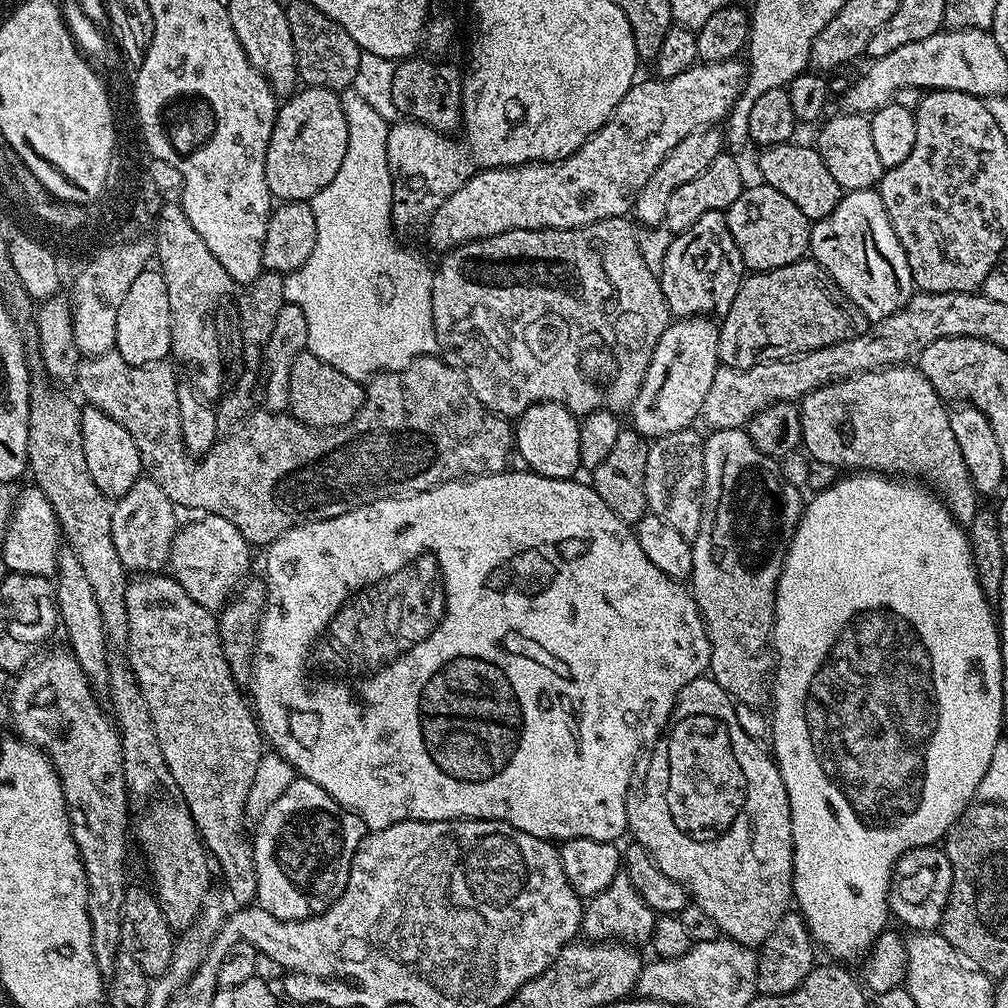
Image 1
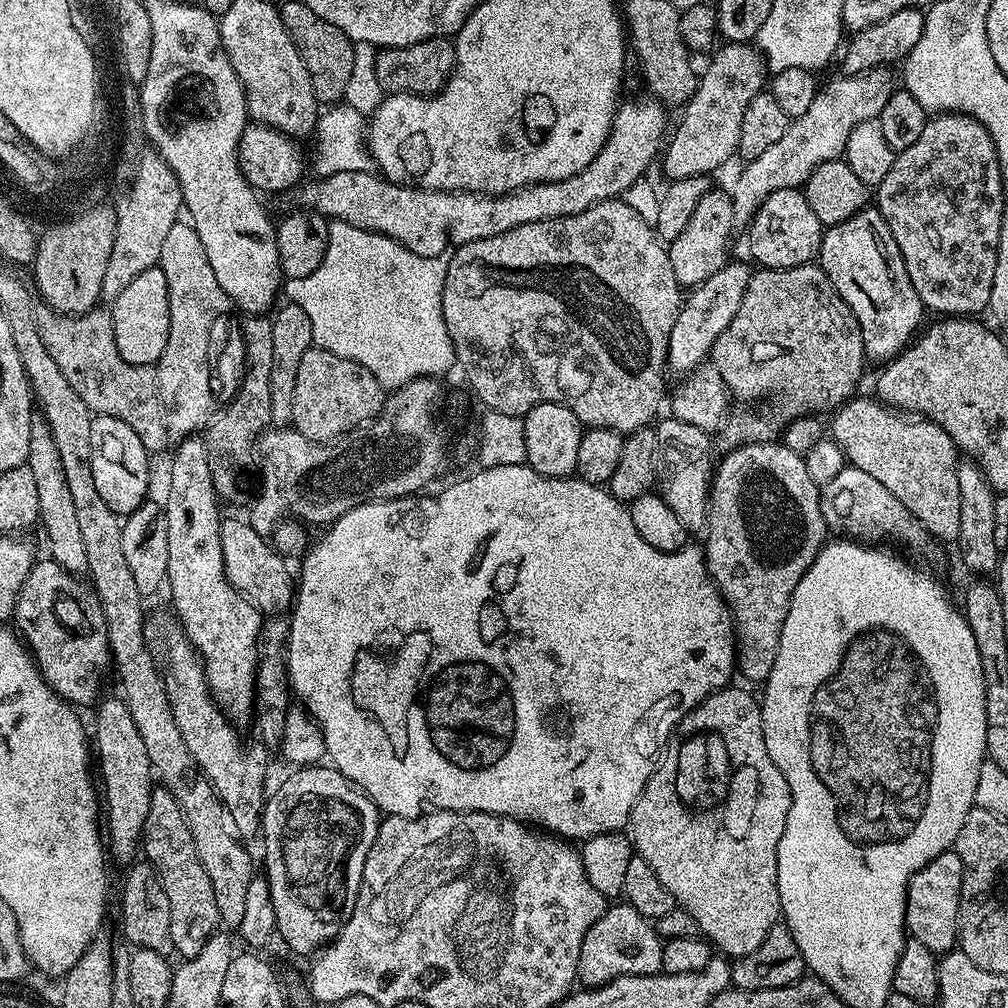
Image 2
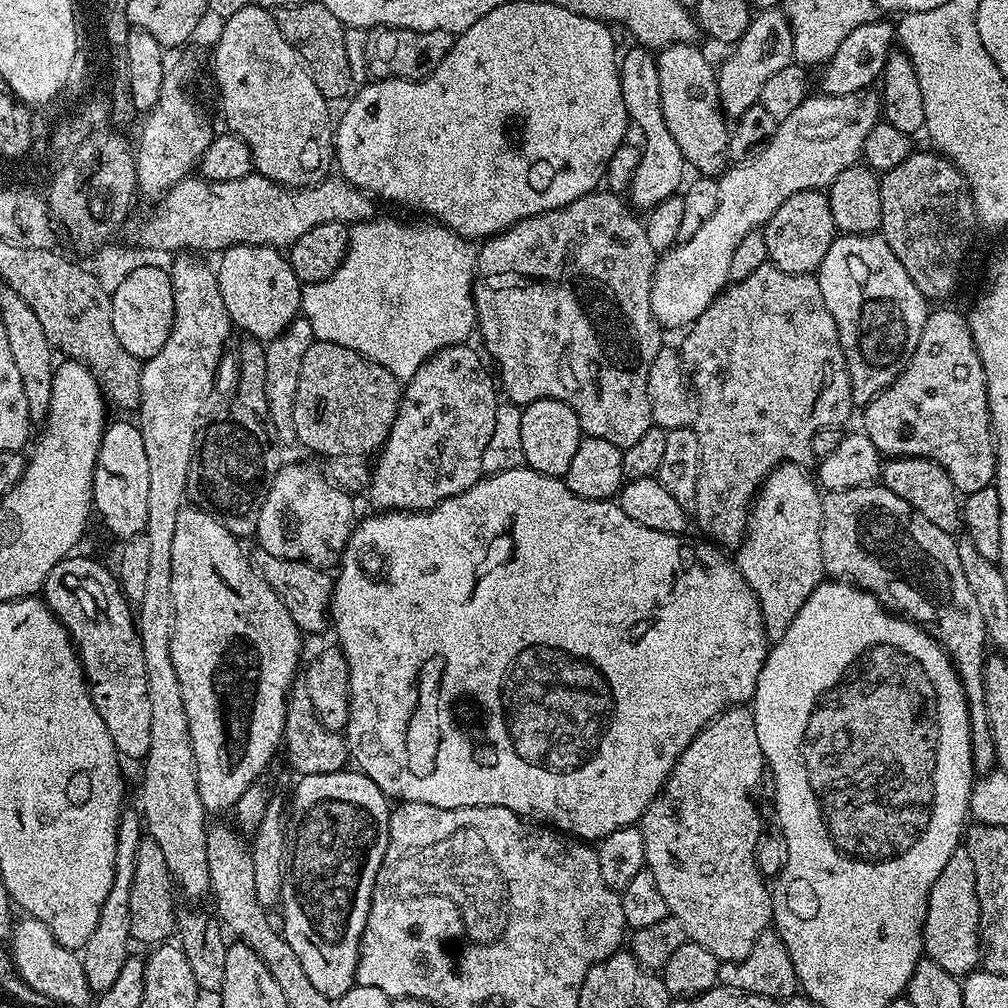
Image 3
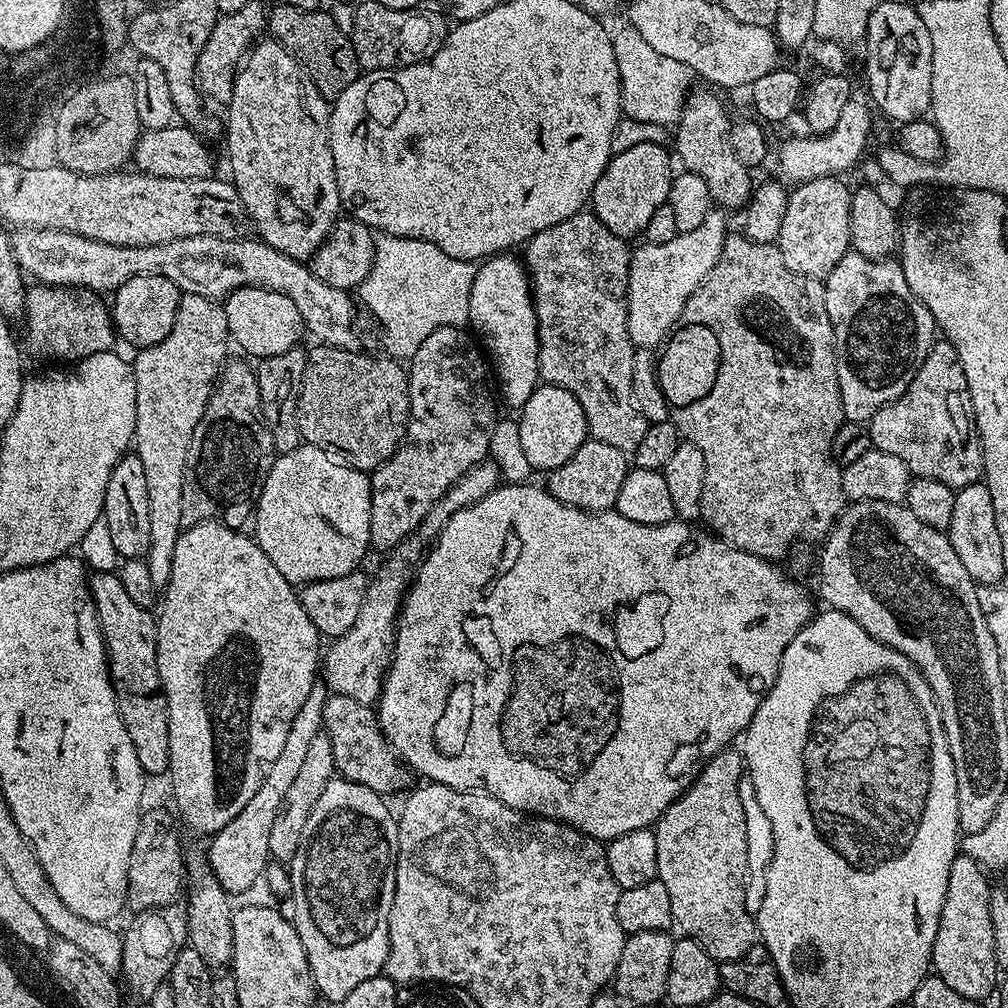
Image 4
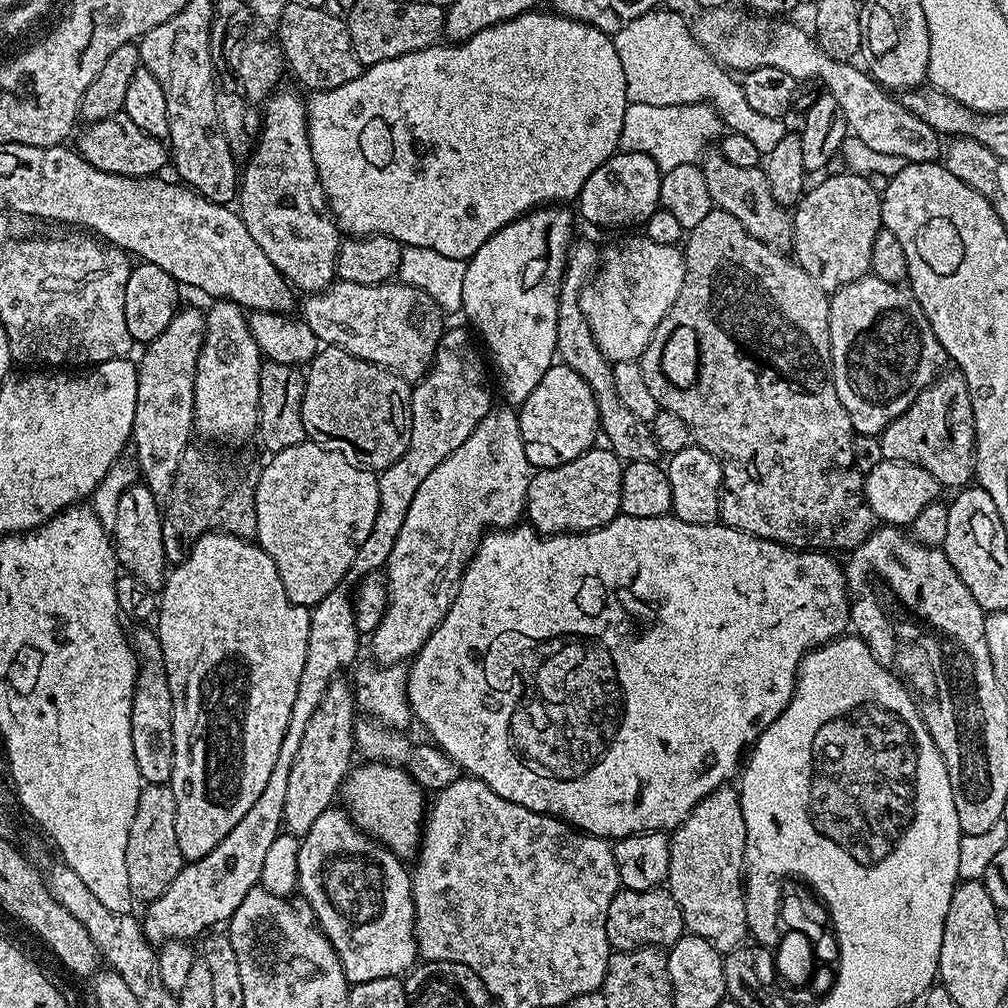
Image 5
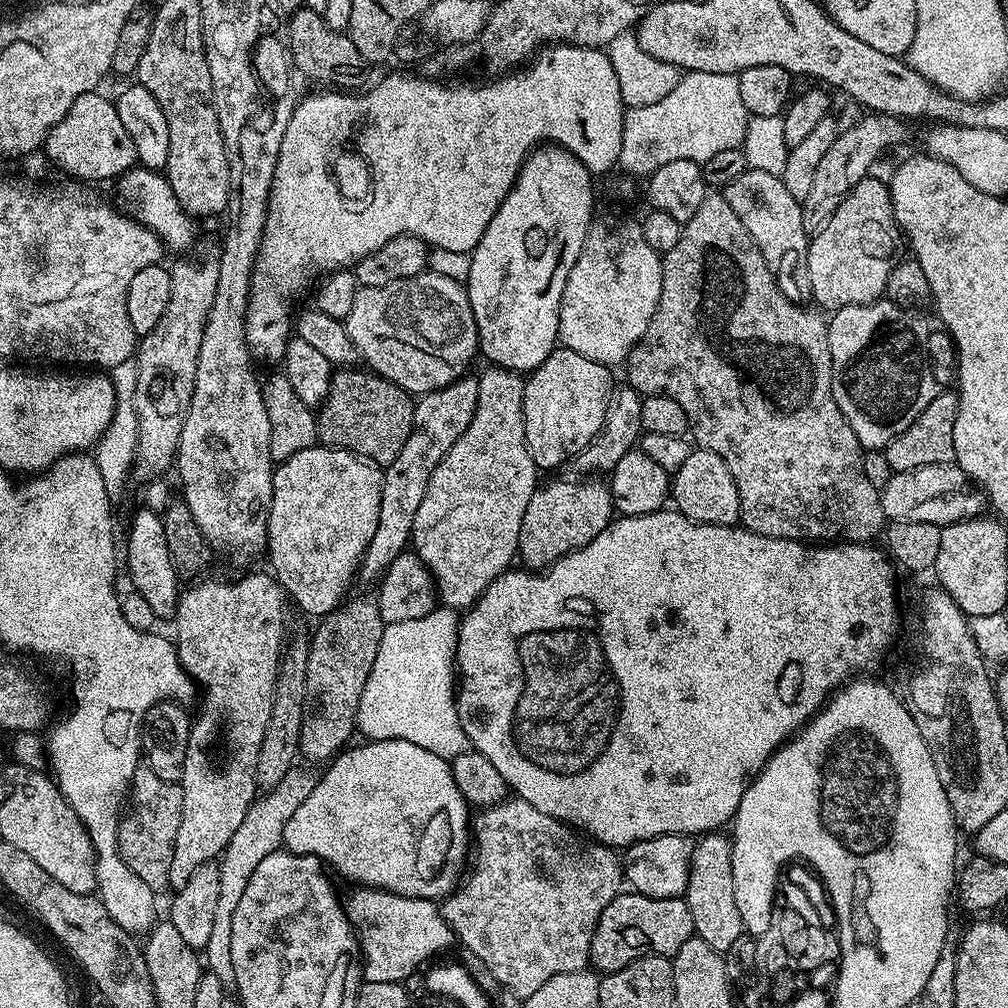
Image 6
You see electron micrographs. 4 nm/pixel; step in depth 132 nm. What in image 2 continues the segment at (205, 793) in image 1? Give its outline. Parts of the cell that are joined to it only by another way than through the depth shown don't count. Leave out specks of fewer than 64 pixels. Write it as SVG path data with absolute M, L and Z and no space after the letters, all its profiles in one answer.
M171 611L164 612L153 620L151 617L146 624L146 635L148 647L162 669L170 710L174 714L174 722L178 722L186 750L190 750L197 768L212 783L212 789L218 794L234 828L236 823L235 831L241 837L252 836L255 832L257 835L262 828L266 803L264 779L268 776L269 749L260 742L256 742L253 748L247 748L240 741L239 734L232 729L235 728L233 721L224 715L208 690L204 662L200 659L199 652L188 641L188 635Z

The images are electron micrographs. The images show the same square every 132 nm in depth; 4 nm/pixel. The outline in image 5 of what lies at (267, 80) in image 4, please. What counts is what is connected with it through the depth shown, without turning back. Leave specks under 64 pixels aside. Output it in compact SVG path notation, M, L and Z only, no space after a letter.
M273 91L262 109L260 135L247 153L248 165L243 165L238 180L238 211L254 242L262 246L266 258L276 264L293 289L319 294L337 279L336 251L342 233L336 227L314 166L305 97L280 91Z

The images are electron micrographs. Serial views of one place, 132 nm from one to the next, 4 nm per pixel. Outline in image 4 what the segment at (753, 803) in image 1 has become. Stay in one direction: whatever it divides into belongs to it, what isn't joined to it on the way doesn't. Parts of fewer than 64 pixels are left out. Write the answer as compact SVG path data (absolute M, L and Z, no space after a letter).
M722 751L717 756L713 756L707 764L703 765L693 784L660 815L659 820L654 825L656 841L658 842L656 879L662 882L662 886L666 886L666 891L670 894L670 910L672 911L675 927L677 929L680 927L684 931L681 933L687 939L698 942L698 946L702 946L702 950L706 950L706 954L710 954L710 958L717 962L742 958L742 954L746 954L746 950L750 950L758 940L756 922L753 913L750 911L750 904L748 908L747 902L744 901L744 875L748 872L748 816L744 813L743 802L740 801L740 776L742 780L746 772L746 765L743 755L739 751L732 751Z

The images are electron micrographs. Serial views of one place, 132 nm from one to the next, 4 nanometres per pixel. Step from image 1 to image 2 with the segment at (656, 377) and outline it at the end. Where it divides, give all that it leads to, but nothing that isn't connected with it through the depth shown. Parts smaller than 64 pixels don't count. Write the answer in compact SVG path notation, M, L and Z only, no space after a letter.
M729 262L724 264L718 274L706 278L706 282L697 284L687 293L686 303L674 322L674 330L670 330L667 367L671 371L673 368L679 374L687 374L709 359L714 342L720 337L722 330L730 326L734 314L738 314L738 306L742 306L742 298L746 294L746 286L752 273L751 267Z

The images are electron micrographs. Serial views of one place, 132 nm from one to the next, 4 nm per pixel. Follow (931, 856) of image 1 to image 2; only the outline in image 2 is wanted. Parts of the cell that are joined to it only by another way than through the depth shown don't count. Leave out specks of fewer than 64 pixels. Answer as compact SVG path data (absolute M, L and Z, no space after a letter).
M955 850L938 854L908 883L904 927L913 940L922 942L932 952L943 954L953 951L958 944L958 906L962 894L962 858Z

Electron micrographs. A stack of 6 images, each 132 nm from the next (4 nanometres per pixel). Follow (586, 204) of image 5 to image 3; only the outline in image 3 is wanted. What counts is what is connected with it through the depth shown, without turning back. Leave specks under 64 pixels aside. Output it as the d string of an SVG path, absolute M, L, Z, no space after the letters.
M634 44L631 47L625 54L623 51L618 62L619 84L622 86L622 102L625 103L629 121L635 127L637 125L642 128L644 144L642 143L640 148L639 165L635 168L629 184L628 200L635 209L647 210L679 191L683 185L682 178L684 172L686 173L686 165L678 142L671 137L665 118L662 117L656 56L643 45Z

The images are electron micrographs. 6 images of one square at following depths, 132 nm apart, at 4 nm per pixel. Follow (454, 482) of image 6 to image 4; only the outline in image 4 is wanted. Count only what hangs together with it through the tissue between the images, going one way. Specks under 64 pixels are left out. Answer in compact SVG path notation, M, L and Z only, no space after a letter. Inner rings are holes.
M485 462L471 468L450 491L432 507L430 514L421 522L418 535L413 534L397 544L394 551L387 557L384 568L380 568L368 582L368 589L362 602L362 610L350 626L345 636L335 637L332 644L327 645L322 656L322 678L337 696L349 696L369 706L375 705L380 699L380 689L384 687L384 677L388 665L392 662L392 653L396 642L396 626L400 618L400 609L409 587L414 579L414 569L419 565L426 552L426 544L419 540L431 541L439 536L444 524L454 513L486 498L501 483L502 477L496 463ZM393 555L393 556L392 556ZM392 556L392 557L391 557Z

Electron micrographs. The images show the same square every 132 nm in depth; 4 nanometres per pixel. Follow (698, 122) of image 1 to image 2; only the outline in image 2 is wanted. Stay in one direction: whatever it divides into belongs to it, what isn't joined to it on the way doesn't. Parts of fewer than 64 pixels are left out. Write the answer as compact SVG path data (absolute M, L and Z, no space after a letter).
M655 98L647 99L625 99L616 109L612 132L594 162L590 162L586 170L558 182L527 184L515 192L485 196L482 192L439 192L414 188L411 184L393 184L372 170L333 172L320 178L317 184L303 185L303 207L325 218L388 236L422 258L444 256L466 242L494 238L530 222L580 214L603 200L623 197L624 191L645 175L652 159L661 155L666 140L664 127L668 124L664 117L666 108Z

